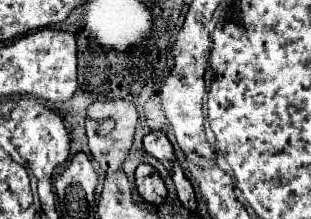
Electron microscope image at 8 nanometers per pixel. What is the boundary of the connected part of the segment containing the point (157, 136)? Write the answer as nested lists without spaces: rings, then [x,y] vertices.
[[[150,131],[144,137],[144,151],[150,153],[152,157],[156,157],[158,161],[174,161],[174,149],[172,143],[168,141],[168,137],[162,131]]]

